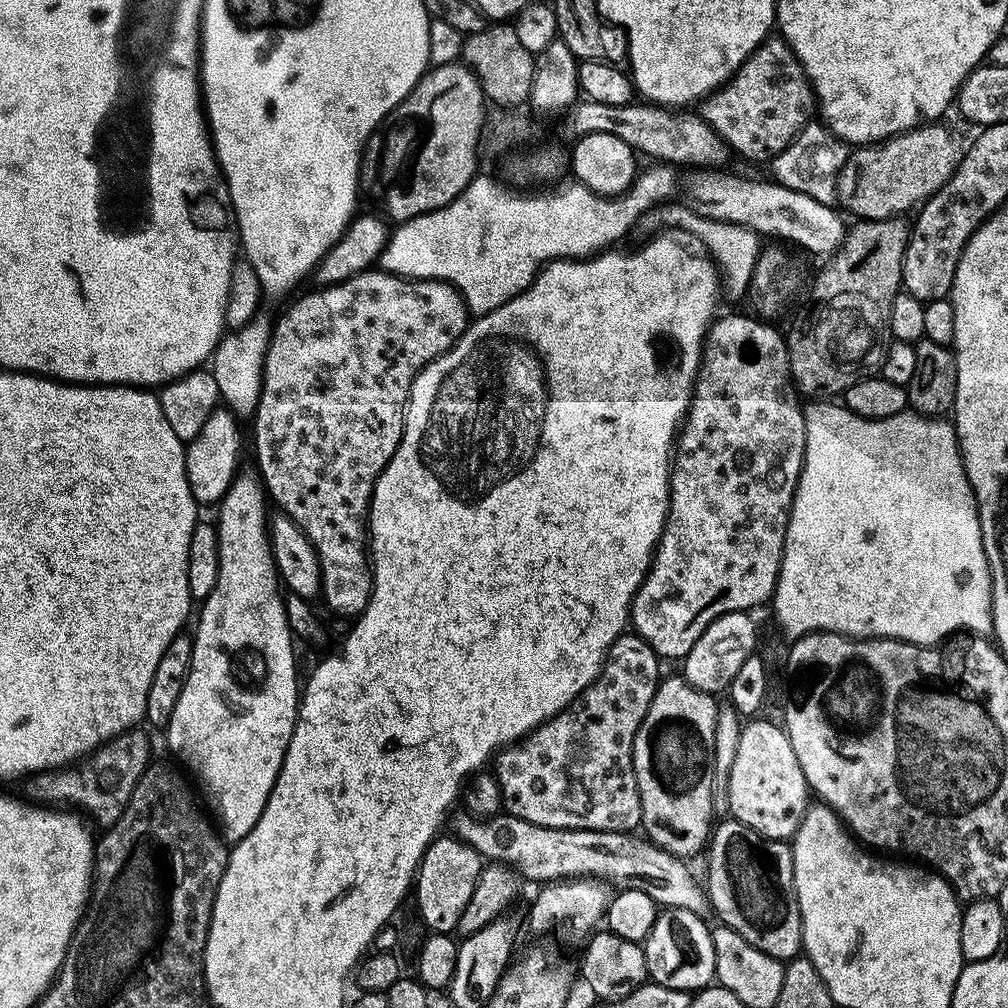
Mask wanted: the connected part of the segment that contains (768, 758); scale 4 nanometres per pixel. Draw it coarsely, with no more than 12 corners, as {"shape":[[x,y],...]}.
{"shape":[[779,723],[743,725],[731,819],[791,841],[810,807]]}

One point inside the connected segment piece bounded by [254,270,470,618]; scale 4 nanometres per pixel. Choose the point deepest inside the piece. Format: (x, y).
(338, 377)

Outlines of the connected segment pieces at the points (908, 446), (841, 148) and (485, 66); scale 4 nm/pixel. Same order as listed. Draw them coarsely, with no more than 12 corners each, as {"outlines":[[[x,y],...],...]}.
{"outlines":[[[809,403],[774,597],[815,632],[991,633],[944,418]],[[812,122],[771,179],[814,202],[837,203],[849,145]],[[496,22],[467,37],[462,55],[484,94],[520,108],[537,57],[514,27]]]}

